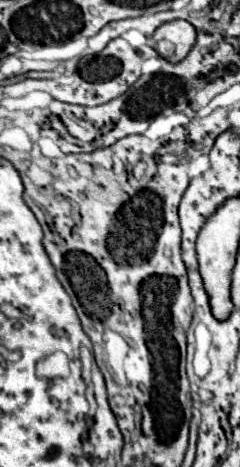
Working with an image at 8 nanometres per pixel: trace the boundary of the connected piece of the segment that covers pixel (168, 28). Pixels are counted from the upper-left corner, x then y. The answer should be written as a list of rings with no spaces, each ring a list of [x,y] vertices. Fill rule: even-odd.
[[[172,20],[172,22],[166,22],[162,24],[154,36],[150,38],[152,46],[156,46],[160,40],[170,40],[174,46],[176,46],[176,52],[172,56],[172,62],[180,62],[182,58],[186,58],[186,54],[190,52],[190,48],[194,46],[196,42],[196,30],[190,22],[186,20]]]

